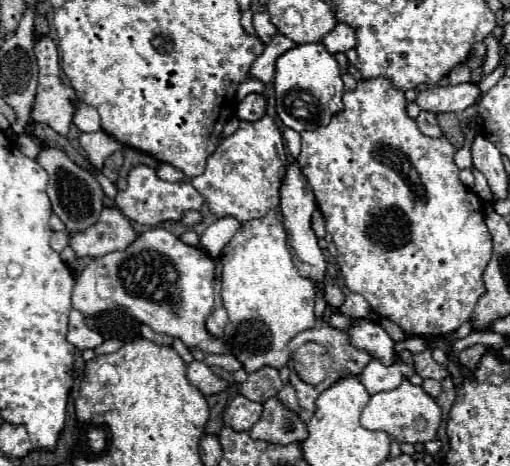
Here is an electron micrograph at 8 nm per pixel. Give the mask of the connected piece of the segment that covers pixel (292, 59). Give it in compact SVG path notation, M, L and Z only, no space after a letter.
M304 43L286 51L276 61L276 111L282 123L294 131L314 131L322 125L328 125L332 119L330 101L336 95L338 111L342 109L342 77L336 59L326 51L322 43Z

